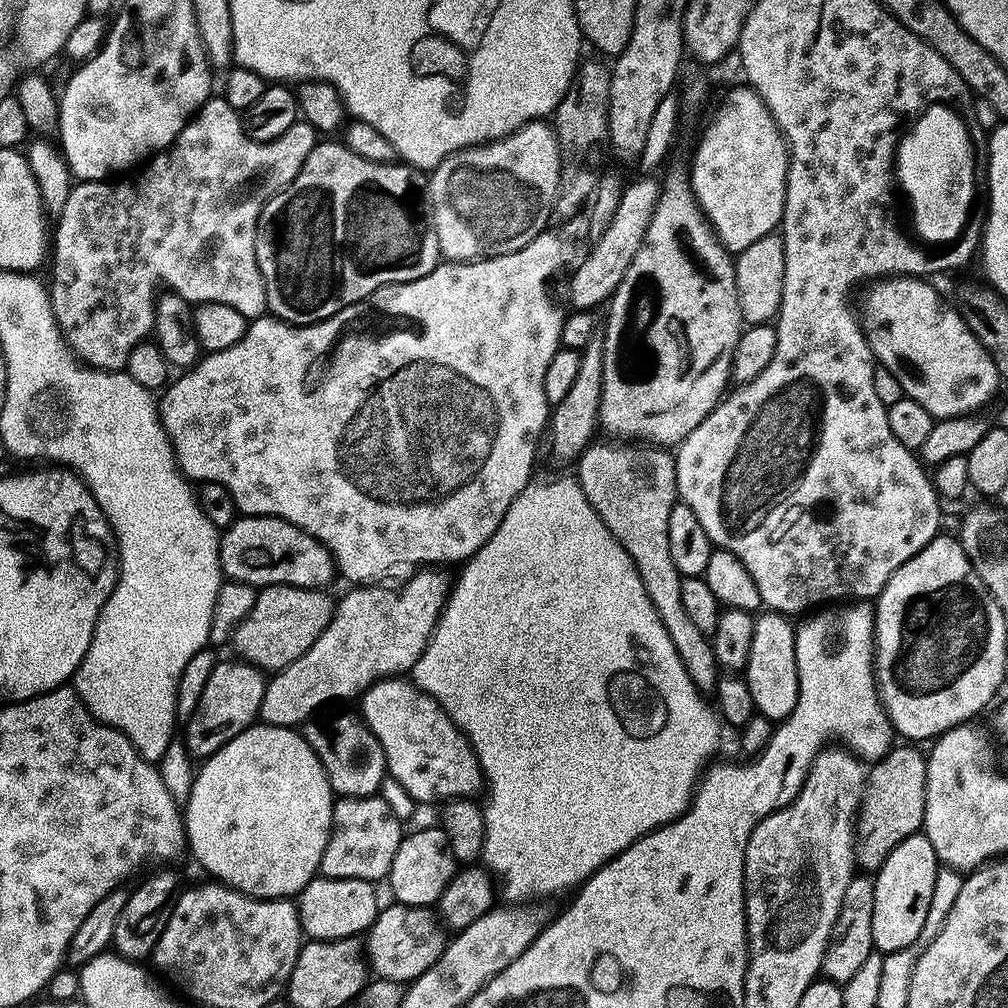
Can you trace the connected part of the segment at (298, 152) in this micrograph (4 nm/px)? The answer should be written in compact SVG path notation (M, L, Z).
M209 98L200 107L199 112L189 119L188 125L182 129L178 138L168 148L157 152L139 171L132 174L137 174L137 176L129 175L127 178L86 180L73 183L70 198L66 198L66 206L62 206L62 210L55 217L56 224L54 220L54 235L50 240L52 284L50 280L48 297L52 303L56 324L63 334L65 342L76 355L76 359L89 368L100 368L103 372L124 370L136 344L143 341L155 329L156 298L158 295L156 287L159 284L164 287L161 289L181 296L183 300L187 300L193 306L221 304L222 306L234 306L234 310L238 310L238 314L242 314L246 318L265 315L268 312L266 286L256 261L256 227L260 221L260 212L264 208L264 203L275 192L282 191L287 184L294 182L294 178L302 170L302 162L306 162L310 150L314 150L316 143L318 143L316 128L307 122L298 122L294 126L290 126L290 130L286 130L286 134L282 134L277 140L271 140L269 144L251 140L244 129L241 113L237 109L231 108L222 98Z

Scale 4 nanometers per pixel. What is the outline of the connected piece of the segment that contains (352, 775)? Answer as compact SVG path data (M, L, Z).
M359 715L332 716L329 720L312 718L303 725L304 741L311 746L324 767L328 784L337 797L366 798L375 796L388 776L388 763L378 738L364 725Z

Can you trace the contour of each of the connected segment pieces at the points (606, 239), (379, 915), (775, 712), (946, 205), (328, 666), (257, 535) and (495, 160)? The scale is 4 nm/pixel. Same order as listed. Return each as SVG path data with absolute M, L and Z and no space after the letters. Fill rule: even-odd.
M641 175L639 179L623 189L618 210L615 211L610 226L596 243L591 245L592 252L572 276L572 284L580 294L579 305L583 309L593 309L594 305L605 303L611 297L612 292L620 284L625 270L629 268L630 262L642 246L644 235L650 226L650 218L661 194L662 184L655 175Z
M389 902L385 908L383 905L376 913L376 921L366 933L366 939L368 939L368 944L366 940L366 963L371 975L382 980L397 982L416 980L422 974L426 974L426 970L430 970L430 966L434 966L434 962L438 962L442 950L448 945L449 937L444 936L444 932L446 933L446 928L441 917L431 907L395 902Z
M771 610L763 614L765 616L755 617L754 642L750 646L746 679L757 713L779 722L794 710L800 693L800 679L796 669L796 634L793 621L789 617Z
M947 103L927 105L924 111L921 112L915 120L911 121L910 127L903 135L901 135L900 144L896 147L896 163L894 165L894 171L899 191L902 193L903 199L904 196L908 199L908 216L912 219L913 228L911 228L911 231L914 233L917 241L923 242L928 246L948 244L950 238L958 238L958 234L964 230L966 222L970 219L971 212L968 211L972 208L972 195L976 192L976 159L978 159L978 153L974 147L974 136L971 131L968 133L967 122L952 108L955 107L949 106Z
M417 571L415 576L411 576L409 580L403 581L399 586L356 586L348 590L352 592L346 593L341 600L337 599L332 609L330 622L326 626L326 630L322 630L322 634L318 634L314 646L310 646L310 650L306 650L306 654L302 654L302 658L290 662L290 666L286 666L282 671L275 673L275 675L265 683L259 719L266 724L277 724L279 728L300 726L309 718L315 717L317 713L319 713L316 711L318 711L323 704L330 703L331 700L348 700L351 696L353 696L353 698L359 697L370 685L375 684L377 680L387 680L389 678L399 677L401 674L411 673L412 667L416 665L418 658L422 658L426 646L432 640L432 631L436 629L436 623L440 621L440 614L446 603L446 588L440 585L440 576L436 572L439 571Z
M241 515L230 527L223 529L220 571L227 579L246 582L257 590L271 584L324 590L338 576L336 560L325 544L306 534L303 528L276 516Z
M533 120L500 140L475 144L447 156L437 168L431 169L428 181L441 257L448 262L474 261L522 250L526 242L549 227L548 219L553 219L556 196L560 193L561 167L555 127L544 120Z

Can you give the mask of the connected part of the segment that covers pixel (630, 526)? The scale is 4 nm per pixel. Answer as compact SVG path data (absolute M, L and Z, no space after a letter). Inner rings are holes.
M651 442L608 443L612 444L589 444L575 461L574 475L579 480L580 488L586 494L590 506L598 514L598 518L602 518L606 530L614 534L622 550L626 550L626 554L632 559L666 634L670 634L670 642L674 642L674 650L678 650L678 658L682 658L682 666L686 666L686 674L690 674L694 686L701 694L711 693L722 675L722 669L716 663L711 639L705 632L698 630L694 622L690 622L686 609L682 607L682 577L678 566L674 566L674 557L670 554L670 510L678 503L676 457L667 447Z

